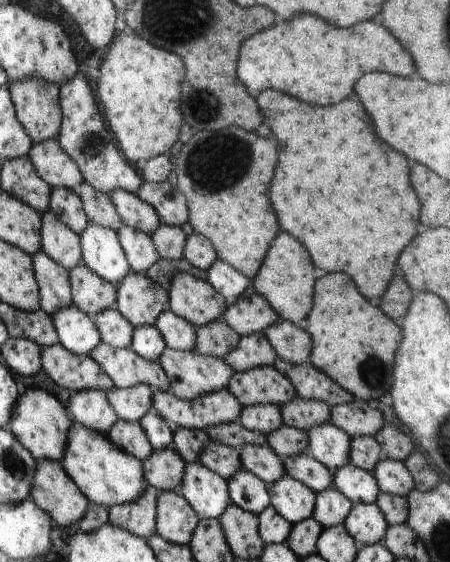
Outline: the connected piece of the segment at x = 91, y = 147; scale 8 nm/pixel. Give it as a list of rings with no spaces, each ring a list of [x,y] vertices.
[[[76,74],[59,88],[59,98],[62,126],[56,140],[64,154],[74,160],[84,181],[102,194],[111,195],[114,190],[126,190],[137,195],[144,181],[137,176],[136,170],[130,164],[126,164],[123,154],[114,146],[114,136],[106,128],[86,80]]]

